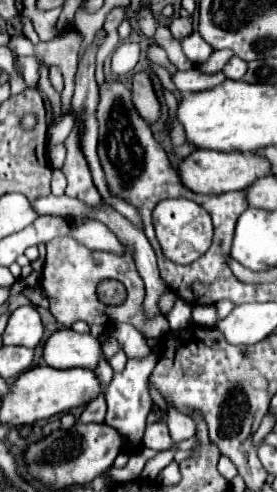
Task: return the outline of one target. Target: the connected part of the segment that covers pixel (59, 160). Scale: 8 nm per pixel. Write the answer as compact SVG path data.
M64 144L48 147L48 159L53 168L61 168L66 158Z

